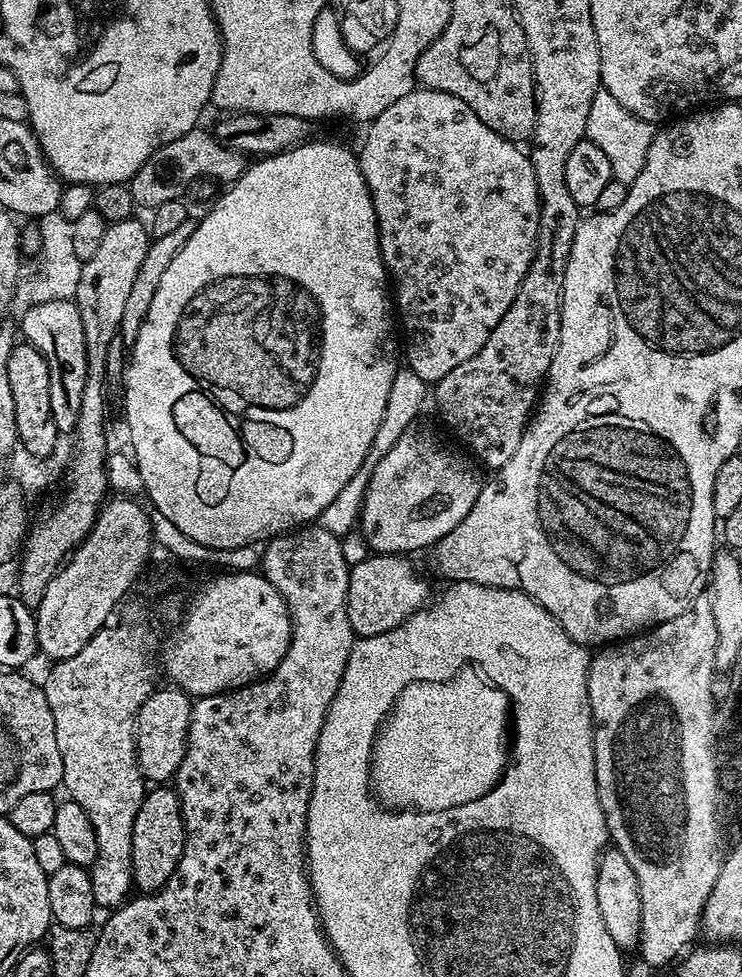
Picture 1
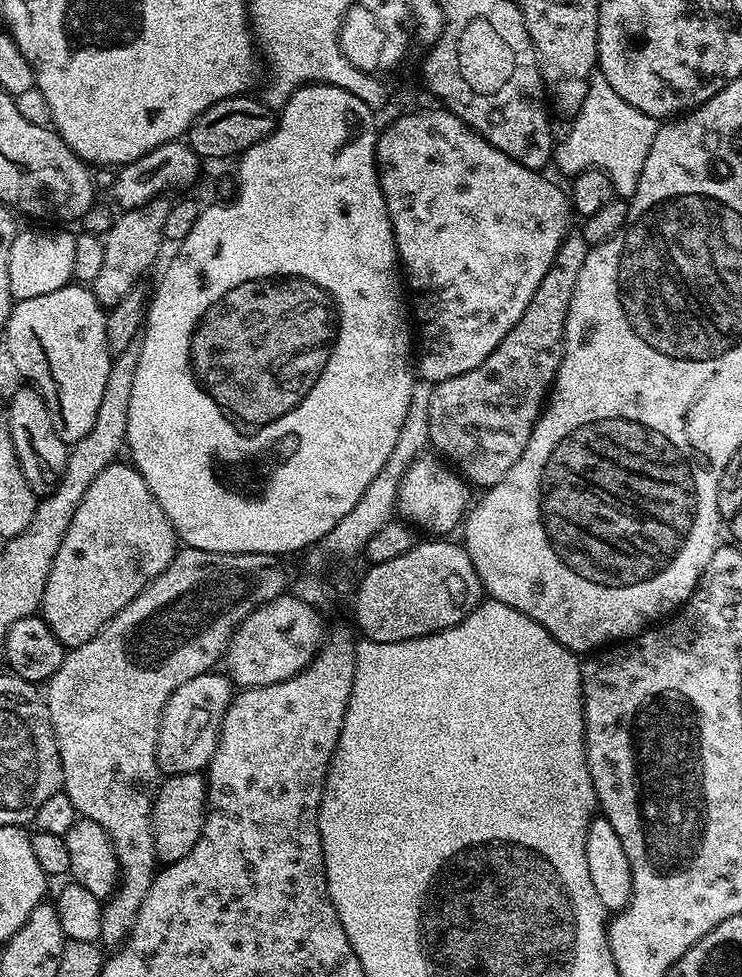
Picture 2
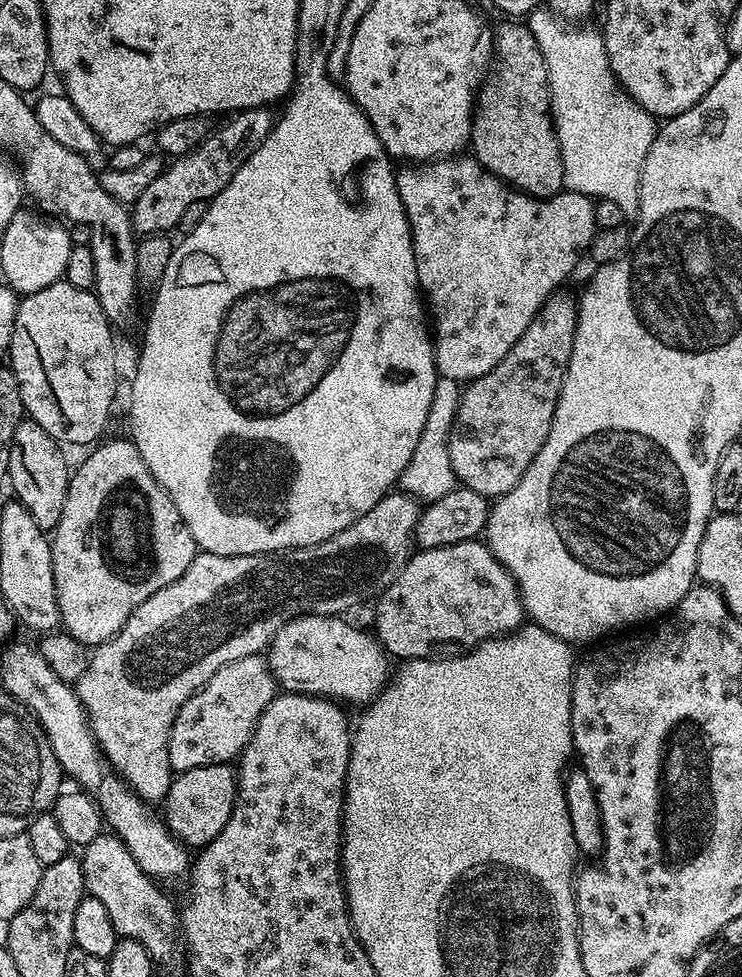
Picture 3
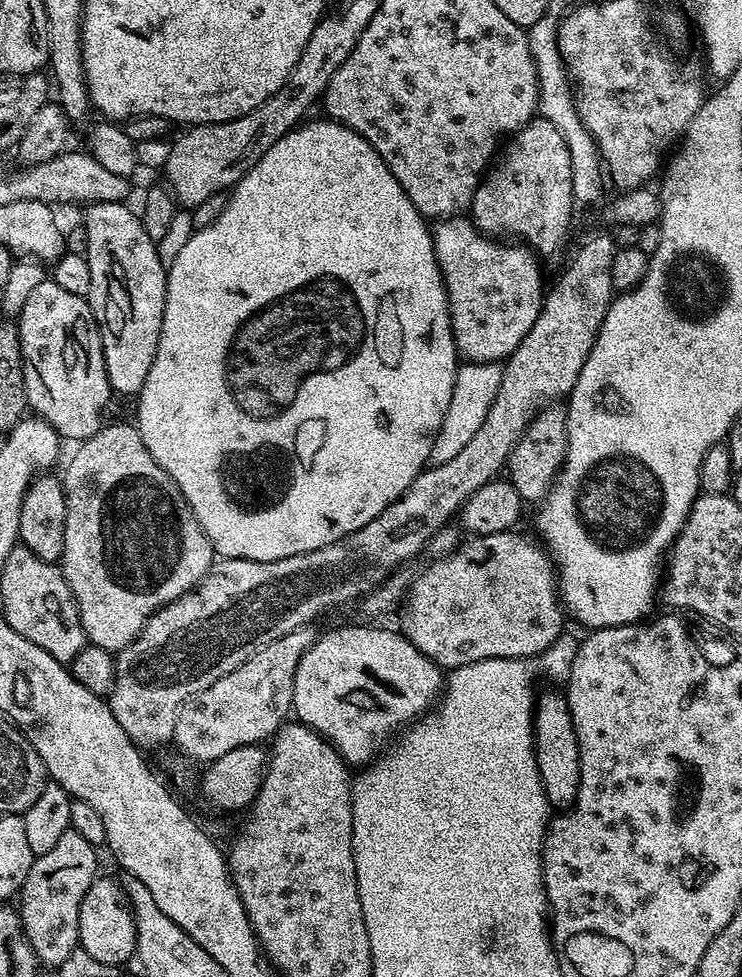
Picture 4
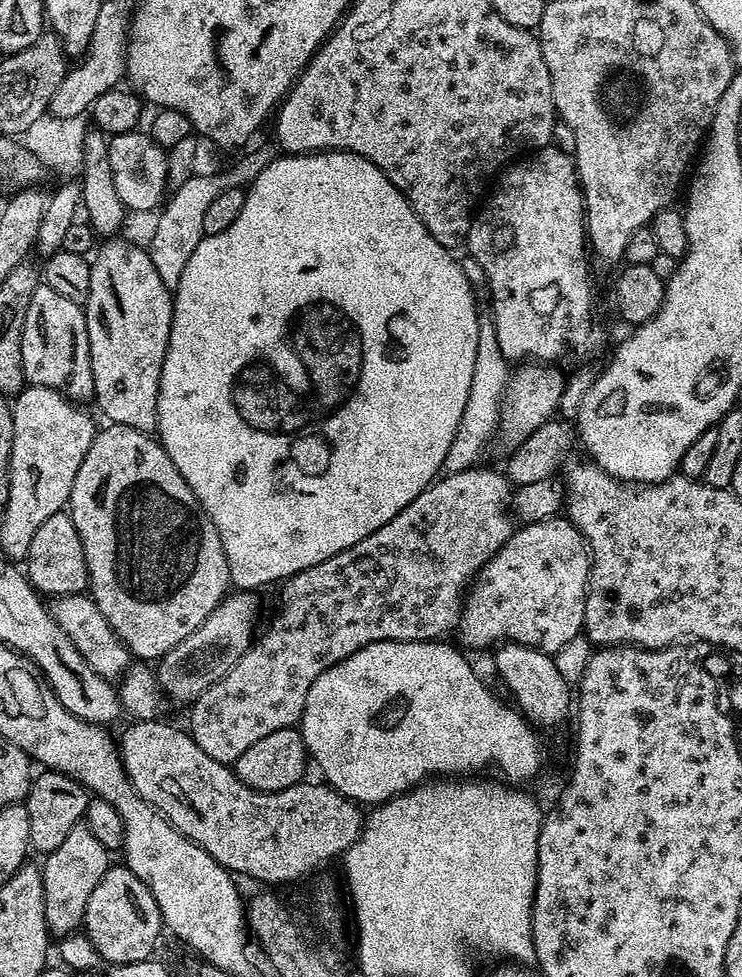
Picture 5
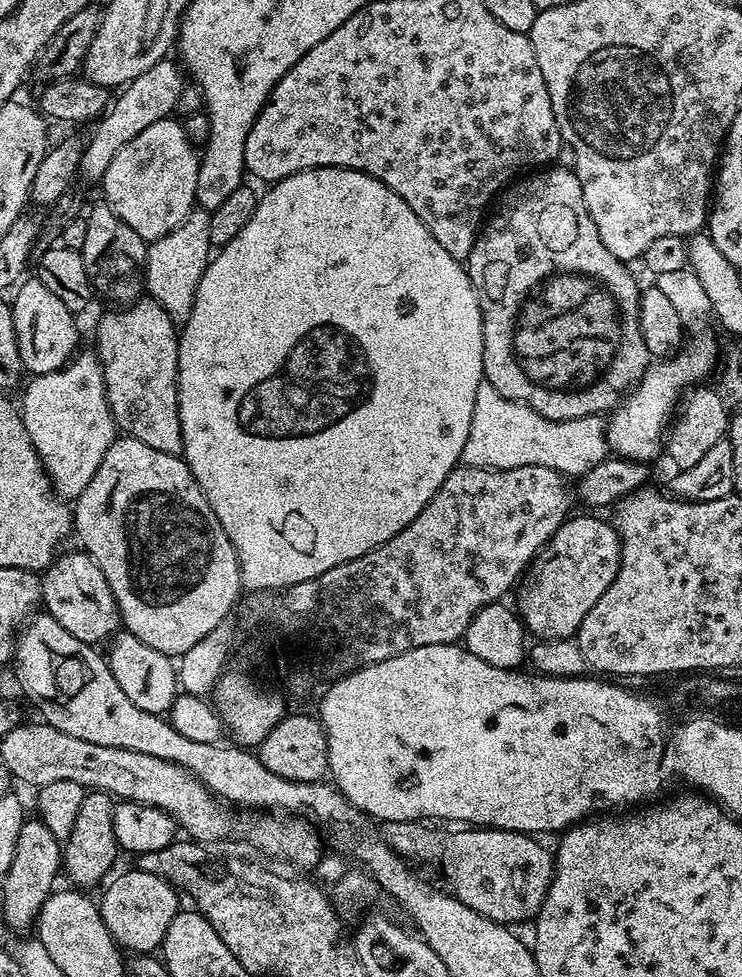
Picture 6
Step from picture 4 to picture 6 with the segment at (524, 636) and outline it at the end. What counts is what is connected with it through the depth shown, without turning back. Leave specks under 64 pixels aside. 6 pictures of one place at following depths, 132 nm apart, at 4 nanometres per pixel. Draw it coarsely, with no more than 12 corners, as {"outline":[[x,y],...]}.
{"outline":[[569,515],[515,589],[537,641],[575,637],[614,582],[620,536]]}

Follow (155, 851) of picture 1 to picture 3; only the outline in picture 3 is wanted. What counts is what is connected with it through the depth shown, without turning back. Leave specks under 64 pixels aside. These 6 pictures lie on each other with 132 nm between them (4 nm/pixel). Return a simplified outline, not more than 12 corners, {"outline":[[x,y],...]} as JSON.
{"outline":[[236,768],[173,775],[162,818],[199,850],[222,834],[235,804]]}

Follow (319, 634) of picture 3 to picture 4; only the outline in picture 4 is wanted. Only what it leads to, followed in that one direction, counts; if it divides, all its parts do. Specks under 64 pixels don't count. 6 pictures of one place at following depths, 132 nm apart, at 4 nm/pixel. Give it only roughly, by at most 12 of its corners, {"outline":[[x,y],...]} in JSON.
{"outline":[[358,624],[308,648],[292,712],[367,766],[437,703],[442,670]]}

